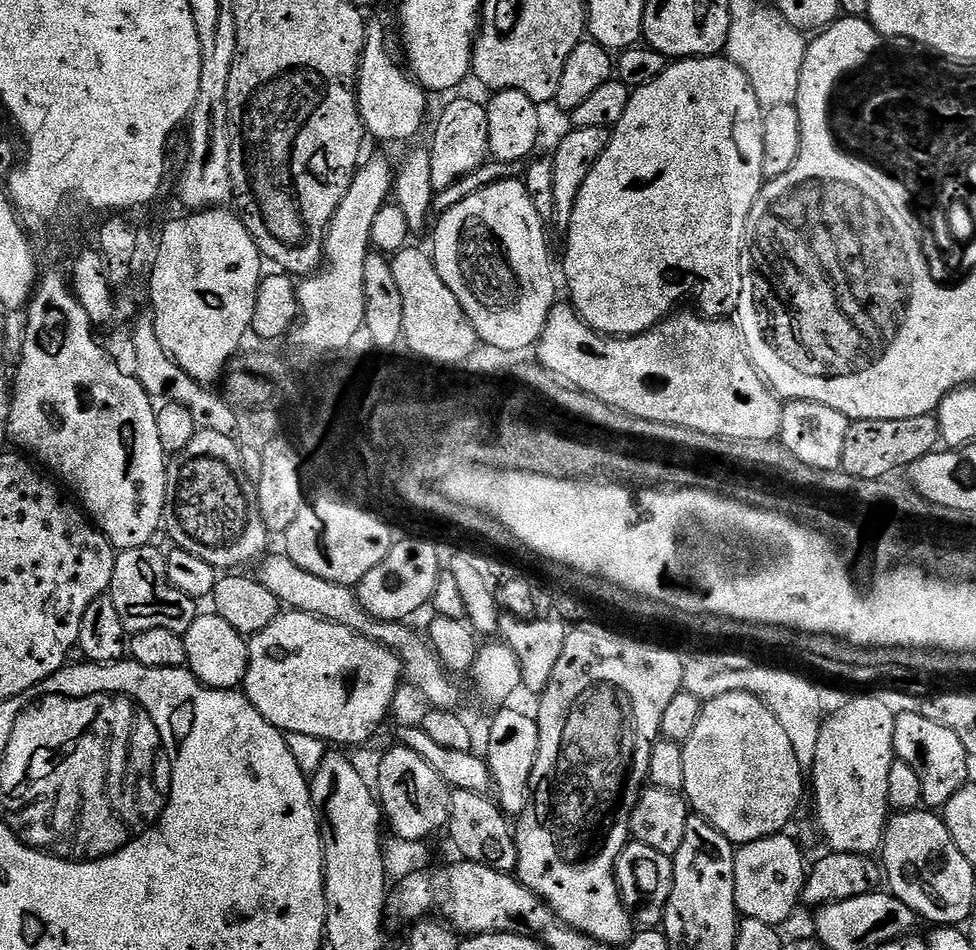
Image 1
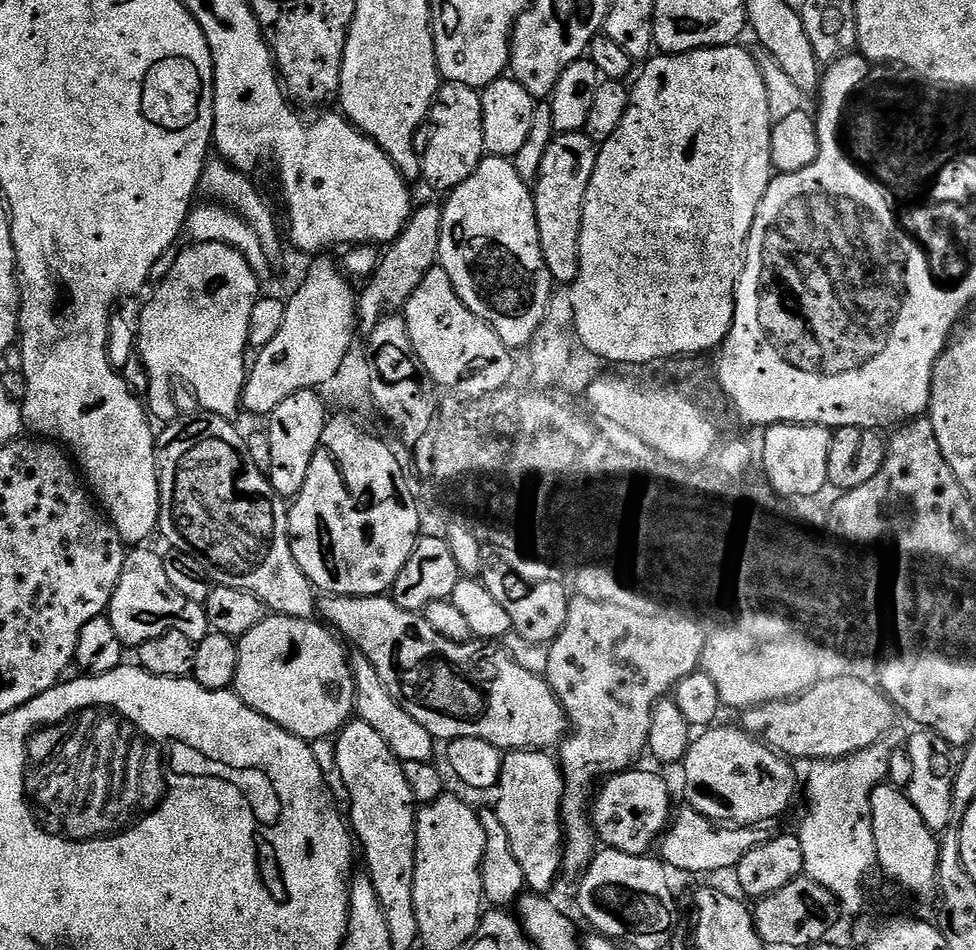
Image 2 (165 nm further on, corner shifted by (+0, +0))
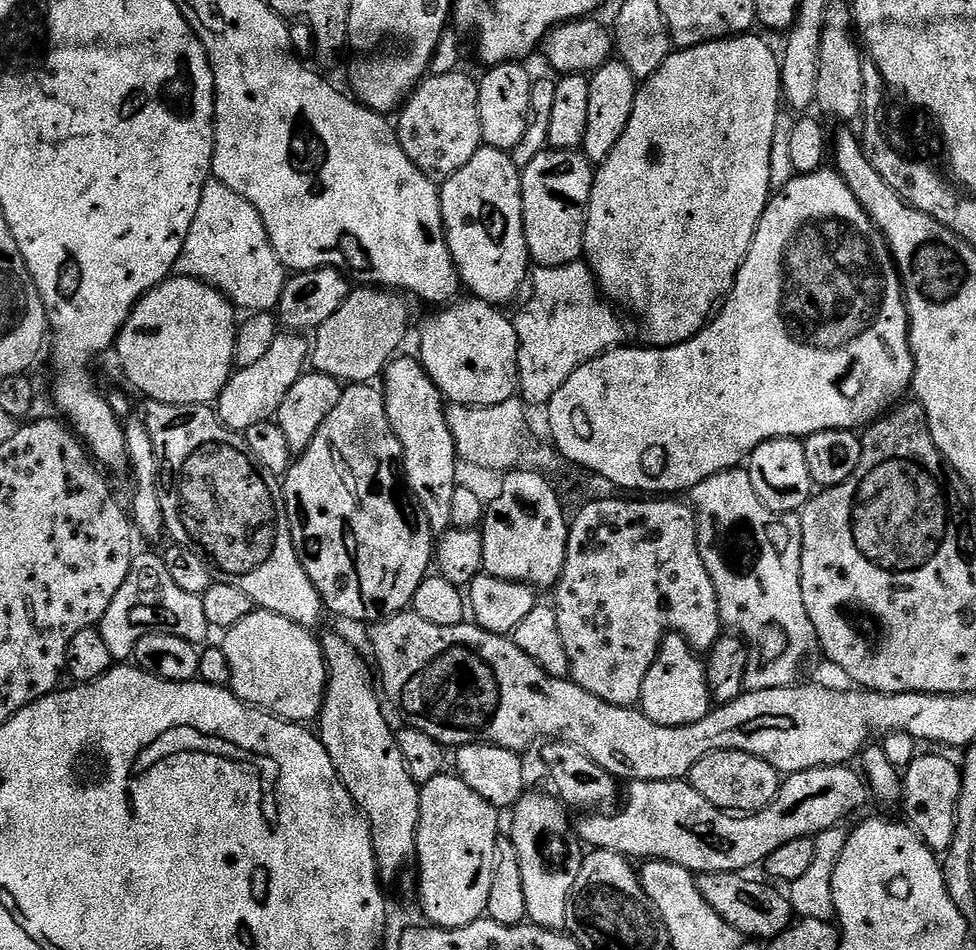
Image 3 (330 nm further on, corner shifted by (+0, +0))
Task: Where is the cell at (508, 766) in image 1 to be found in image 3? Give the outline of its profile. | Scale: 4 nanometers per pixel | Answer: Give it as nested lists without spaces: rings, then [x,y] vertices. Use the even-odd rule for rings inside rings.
[[[528,790],[511,809],[510,815],[512,815],[510,839],[518,854],[518,870],[522,870],[522,890],[526,890],[528,920],[533,924],[548,928],[551,932],[561,931],[566,922],[568,899],[574,890],[574,882],[578,879],[578,870],[585,858],[585,853],[580,852],[582,844],[574,831],[573,823],[568,822],[569,813],[555,795],[547,796],[544,792]]]

